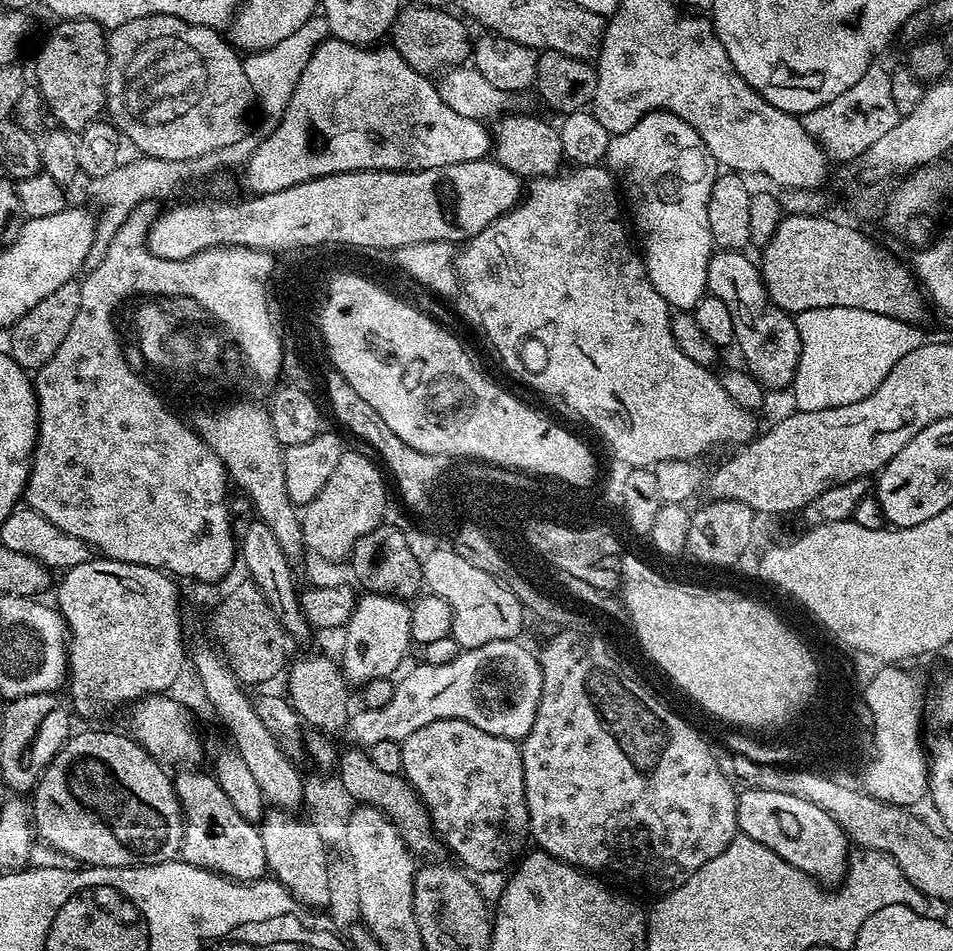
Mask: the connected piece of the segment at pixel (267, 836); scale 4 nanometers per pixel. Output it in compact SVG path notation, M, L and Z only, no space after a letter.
M267 809L260 821L260 837L265 847L268 872L305 907L327 907L329 902L329 849L315 826L307 819L294 817L287 809Z

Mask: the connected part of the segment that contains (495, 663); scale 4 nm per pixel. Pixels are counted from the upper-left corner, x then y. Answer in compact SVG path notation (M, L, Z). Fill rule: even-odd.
M519 639L499 640L486 642L486 646L465 648L460 651L458 658L454 658L454 662L445 662L443 666L417 663L417 668L410 669L400 681L395 681L393 700L386 706L381 709L364 708L351 713L346 724L346 733L352 739L349 741L365 750L374 742L403 742L410 738L410 734L414 734L414 730L422 730L422 726L430 726L430 722L438 720L470 722L470 726L478 726L478 730L486 730L486 734L517 742L523 740L534 726L542 694L542 672L537 653L520 643Z

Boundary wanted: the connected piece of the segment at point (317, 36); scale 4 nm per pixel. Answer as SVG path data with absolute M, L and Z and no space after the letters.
M314 14L298 30L294 30L287 38L282 38L277 45L268 47L264 51L249 53L243 57L243 69L246 80L250 83L253 97L263 114L269 119L269 123L275 124L283 118L286 106L293 96L294 86L298 84L302 72L310 62L314 50L324 40L331 37L329 23L322 14Z

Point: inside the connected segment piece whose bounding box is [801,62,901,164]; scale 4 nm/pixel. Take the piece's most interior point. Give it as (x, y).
(860, 116)

